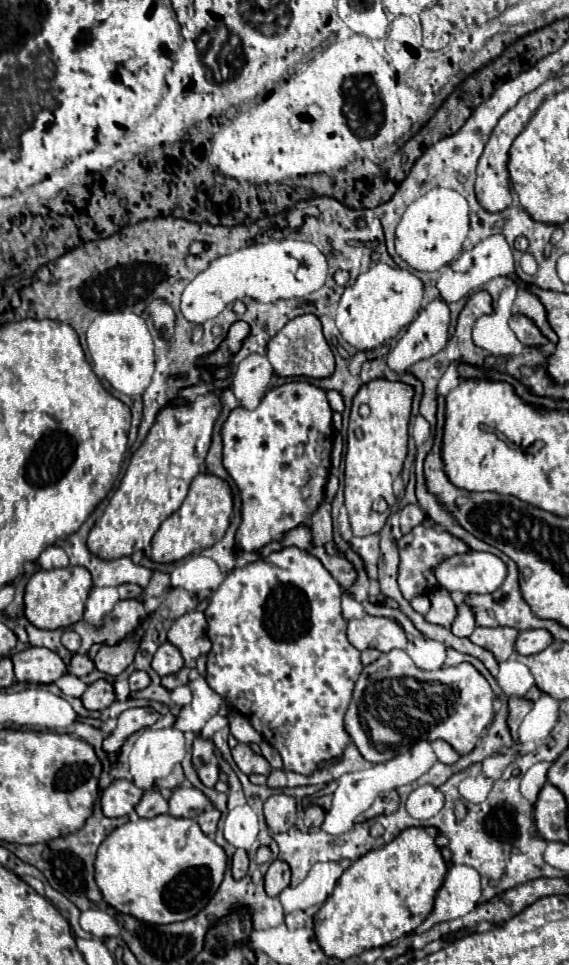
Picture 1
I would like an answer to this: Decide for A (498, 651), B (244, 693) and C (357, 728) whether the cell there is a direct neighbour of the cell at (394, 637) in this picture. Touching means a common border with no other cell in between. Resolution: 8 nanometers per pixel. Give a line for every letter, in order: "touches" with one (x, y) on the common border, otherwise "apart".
A: apart
B: touches (349, 641)
C: touches (393, 648)

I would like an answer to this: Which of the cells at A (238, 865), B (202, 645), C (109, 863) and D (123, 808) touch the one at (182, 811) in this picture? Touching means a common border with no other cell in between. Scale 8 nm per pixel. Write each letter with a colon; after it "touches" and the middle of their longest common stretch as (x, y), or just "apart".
A: apart
B: apart
C: touches (181, 817)
D: apart

